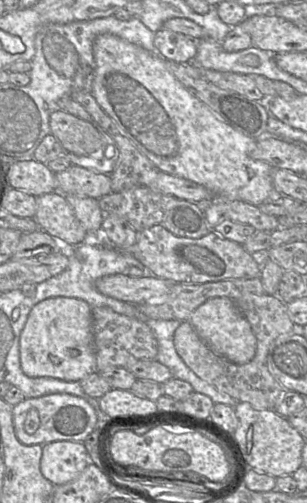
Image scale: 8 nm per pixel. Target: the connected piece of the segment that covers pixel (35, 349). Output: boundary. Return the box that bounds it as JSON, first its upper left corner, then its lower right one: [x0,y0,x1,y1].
[20,296,97,382]

